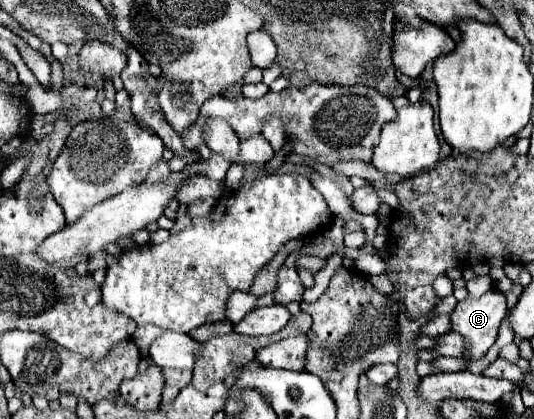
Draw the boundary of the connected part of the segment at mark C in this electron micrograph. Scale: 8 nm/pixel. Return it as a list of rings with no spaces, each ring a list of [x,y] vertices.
[[[489,289],[479,299],[467,297],[457,303],[451,313],[451,331],[463,335],[467,341],[469,357],[463,359],[467,365],[485,357],[497,339],[499,323],[505,315],[507,301],[499,289]]]

